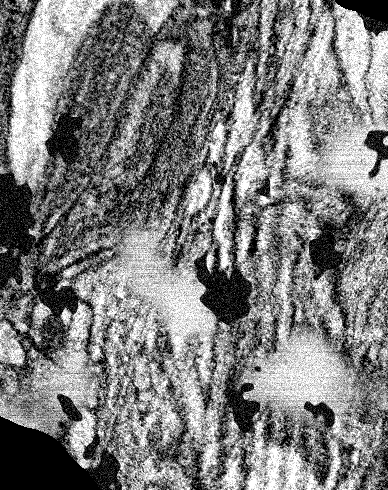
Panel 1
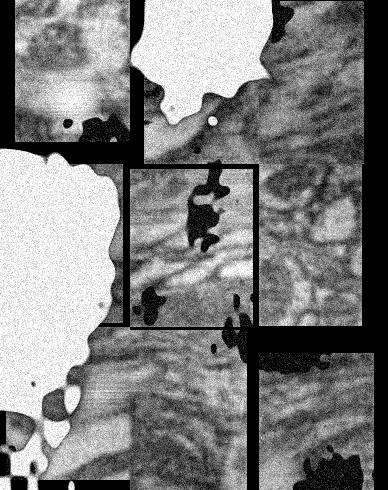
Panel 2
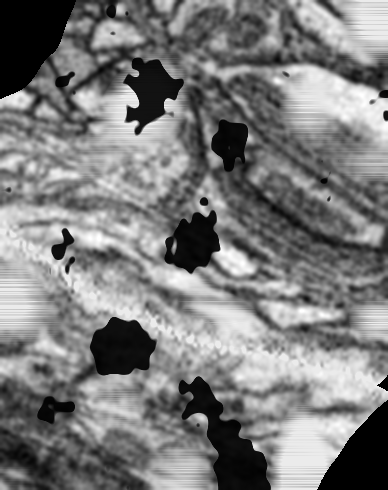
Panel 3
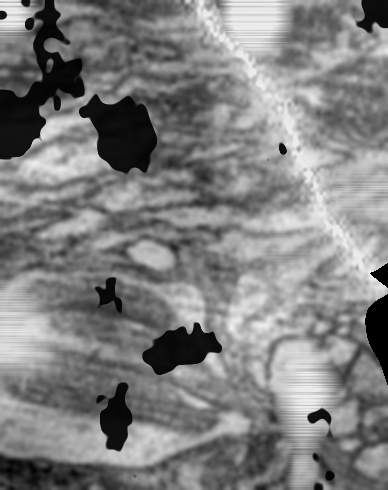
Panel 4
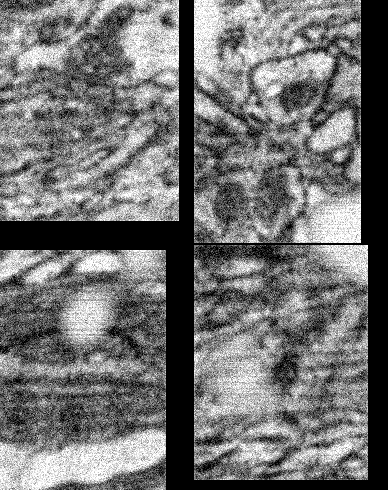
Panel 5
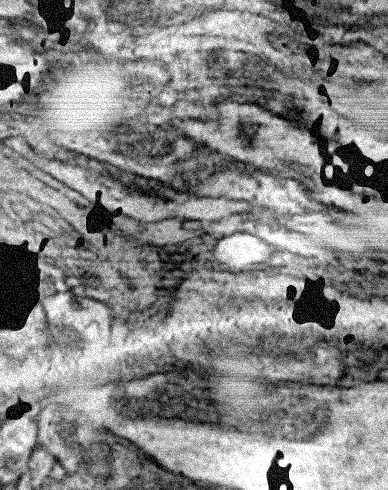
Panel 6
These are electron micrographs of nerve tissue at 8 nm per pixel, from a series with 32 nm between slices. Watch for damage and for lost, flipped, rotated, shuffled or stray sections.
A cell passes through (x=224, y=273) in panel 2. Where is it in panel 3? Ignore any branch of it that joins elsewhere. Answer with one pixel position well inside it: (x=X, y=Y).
(x=235, y=260)

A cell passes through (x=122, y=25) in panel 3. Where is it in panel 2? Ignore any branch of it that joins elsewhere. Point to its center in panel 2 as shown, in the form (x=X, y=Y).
(x=339, y=222)

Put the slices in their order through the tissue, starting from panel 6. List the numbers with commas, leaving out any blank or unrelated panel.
6, 4, 3, 1, 5, 2

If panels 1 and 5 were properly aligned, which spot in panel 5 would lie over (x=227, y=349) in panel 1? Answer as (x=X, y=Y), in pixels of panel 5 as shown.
(x=76, y=145)

